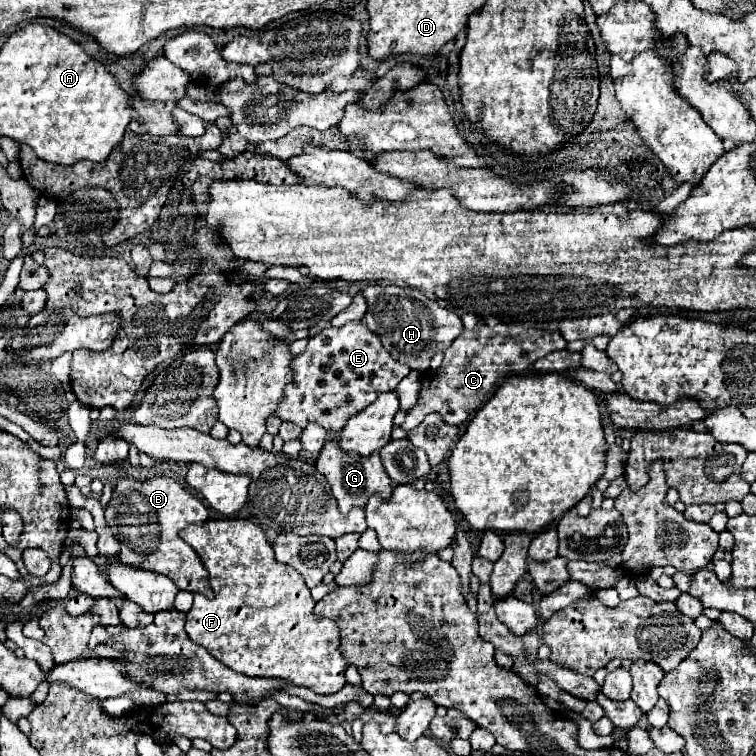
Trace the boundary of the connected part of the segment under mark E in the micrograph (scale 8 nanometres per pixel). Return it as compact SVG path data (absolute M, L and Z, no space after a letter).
M350 321L340 329L328 327L310 337L306 351L292 361L292 369L296 373L294 381L286 385L276 415L298 427L306 427L306 423L314 421L334 433L338 433L352 415L374 403L380 393L396 389L410 373L408 365L392 359L378 335L374 335L364 321Z

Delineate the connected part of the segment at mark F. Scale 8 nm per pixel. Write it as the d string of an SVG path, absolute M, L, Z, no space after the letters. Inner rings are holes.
M208 519L206 523L188 525L180 531L180 537L200 555L214 591L214 599L194 595L194 605L186 613L186 633L194 643L206 647L226 667L250 677L282 677L294 685L310 687L320 695L332 695L344 687L348 661L338 651L338 627L328 619L314 619L312 609L316 603L302 575L274 559L274 547L256 523L250 519Z

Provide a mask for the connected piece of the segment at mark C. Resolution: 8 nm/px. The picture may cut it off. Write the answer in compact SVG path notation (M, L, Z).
M478 323L472 331L462 331L458 339L444 351L444 361L438 369L426 371L422 377L422 389L418 403L408 411L406 421L400 425L404 431L414 429L422 423L422 419L438 411L444 421L450 425L460 425L468 421L468 415L476 413L476 409L492 397L496 385L502 383L504 377L512 373L520 373L530 367L536 359L556 351L566 349L566 339L562 339L560 331L544 331L534 323L509 324L498 323L493 327L486 323Z

